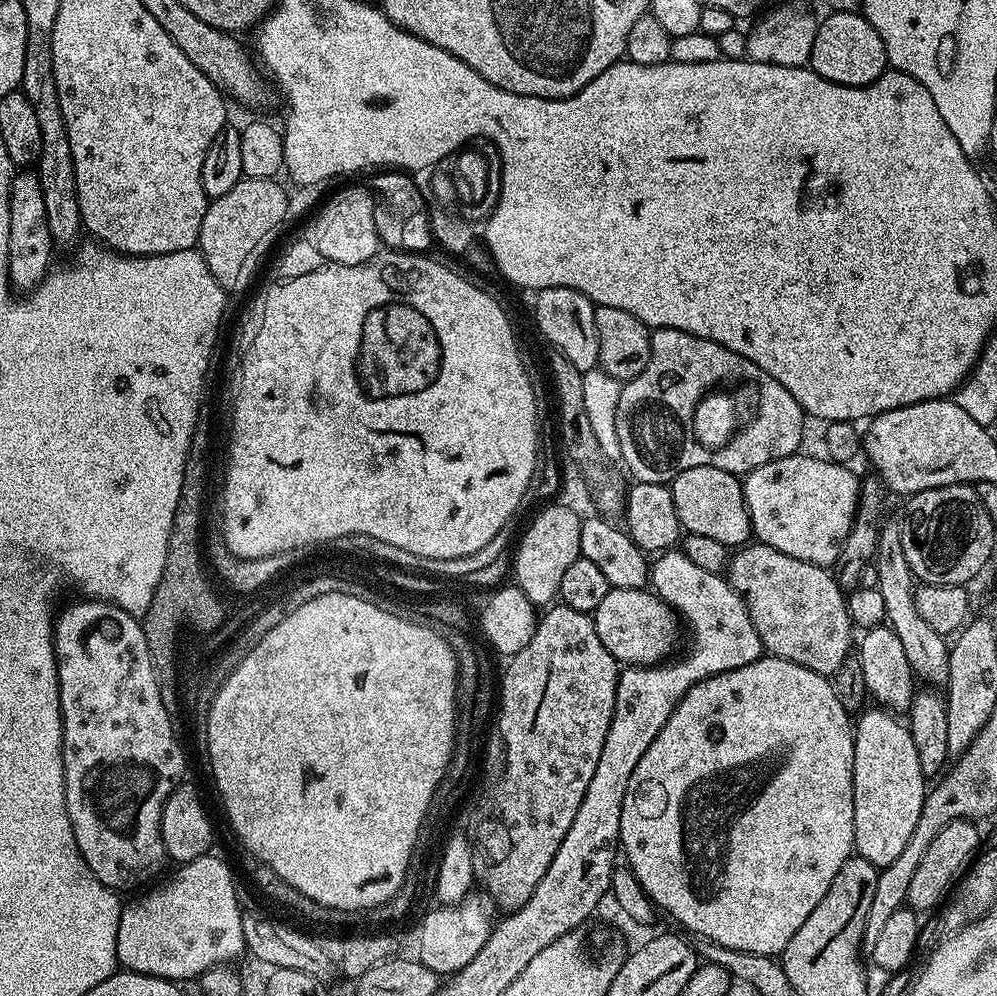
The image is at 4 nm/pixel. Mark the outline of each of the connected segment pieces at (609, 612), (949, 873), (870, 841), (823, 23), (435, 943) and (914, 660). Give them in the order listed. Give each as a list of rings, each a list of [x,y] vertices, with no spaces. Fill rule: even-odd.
[[[609,588],[606,598],[602,598],[602,602],[598,602],[596,607],[594,626],[598,630],[598,638],[602,638],[602,646],[606,646],[606,650],[610,650],[613,658],[624,666],[647,666],[667,661],[675,653],[672,651],[675,650],[680,636],[682,640],[682,621],[676,615],[676,611],[655,592],[643,588],[634,590]]]
[[[955,820],[942,826],[942,830],[934,834],[934,842],[926,846],[926,854],[922,854],[918,870],[914,870],[914,878],[910,878],[907,907],[920,914],[928,914],[945,903],[946,897],[953,891],[960,877],[967,872],[968,865],[981,847],[980,832],[976,828],[979,827],[971,820]]]
[[[872,706],[866,711],[854,720],[854,852],[879,870],[890,866],[910,842],[910,834],[918,826],[918,814],[922,814],[926,778],[922,766],[918,766],[918,750],[914,750],[914,738],[907,727],[883,707]]]
[[[833,12],[827,13],[825,20],[821,19],[814,34],[814,46],[810,67],[822,78],[830,82],[838,82],[842,86],[866,86],[874,82],[884,72],[889,71],[886,58],[886,46],[882,46],[882,38],[878,38],[878,30],[870,26],[868,19],[860,12]]]
[[[469,898],[461,904],[436,906],[433,912],[426,913],[424,925],[420,928],[419,960],[438,974],[451,974],[462,970],[462,966],[466,966],[466,962],[470,962],[470,958],[474,958],[474,954],[478,954],[478,950],[486,946],[486,940],[492,933],[494,904],[491,899],[488,900]]]
[[[885,519],[880,525],[874,567],[878,574],[879,589],[886,602],[887,623],[898,634],[902,642],[902,650],[906,650],[906,662],[910,662],[913,673],[928,686],[944,686],[948,683],[948,649],[949,641],[933,630],[923,620],[916,609],[916,588],[910,570],[910,562],[906,562],[906,554],[902,550],[900,524]],[[940,684],[940,685],[936,685]]]

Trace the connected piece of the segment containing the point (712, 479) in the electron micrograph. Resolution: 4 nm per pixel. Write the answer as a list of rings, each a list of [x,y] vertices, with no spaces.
[[[709,464],[694,466],[690,470],[682,470],[682,474],[671,480],[670,487],[678,510],[678,522],[685,533],[714,538],[729,550],[739,549],[753,539],[744,486],[737,473],[718,470]]]

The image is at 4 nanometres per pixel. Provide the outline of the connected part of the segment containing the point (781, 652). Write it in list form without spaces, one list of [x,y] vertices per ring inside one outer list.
[[[752,542],[741,547],[731,557],[731,572],[732,589],[743,598],[745,606],[748,607],[754,630],[758,630],[758,638],[764,643],[765,653],[801,664],[806,666],[806,670],[814,670],[827,677],[837,673],[850,660],[848,651],[851,648],[853,651],[854,648],[854,625],[848,613],[846,592],[827,567],[802,562],[798,558],[790,558],[790,554],[782,554],[782,550],[774,550],[765,544]]]

